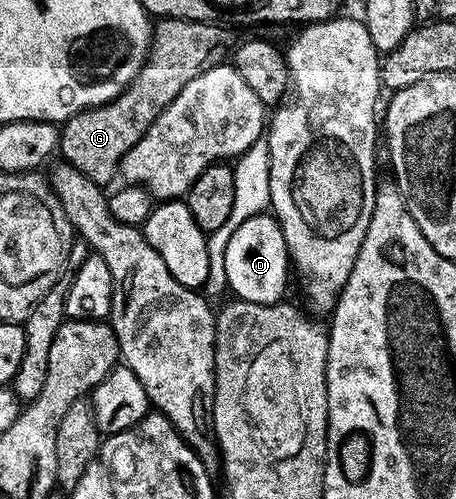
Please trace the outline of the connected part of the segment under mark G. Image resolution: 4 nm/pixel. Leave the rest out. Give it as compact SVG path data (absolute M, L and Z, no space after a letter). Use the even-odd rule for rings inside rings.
M173 17L157 20L152 31L152 46L148 49L148 58L144 60L139 75L114 100L98 105L95 109L84 109L63 122L58 142L59 156L64 156L61 157L63 164L78 167L78 171L82 171L86 179L98 183L101 187L108 187L112 180L117 180L120 164L130 151L130 147L134 147L134 143L138 143L138 139L142 139L146 131L150 131L150 123L154 123L154 119L158 119L158 115L162 115L162 111L170 107L178 91L182 91L182 87L186 87L190 79L198 79L202 71L210 71L229 56L234 45L231 31L233 32L231 28L223 24L210 21L191 21Z

